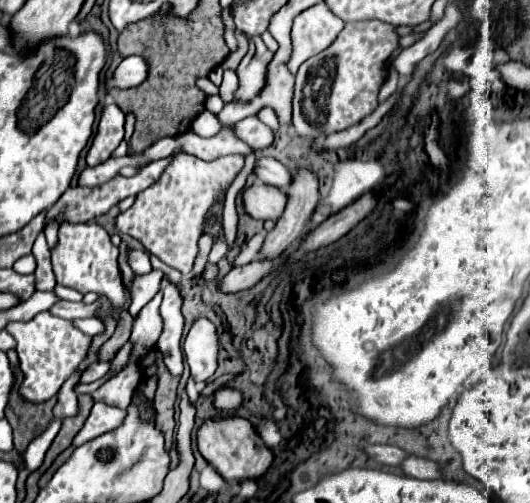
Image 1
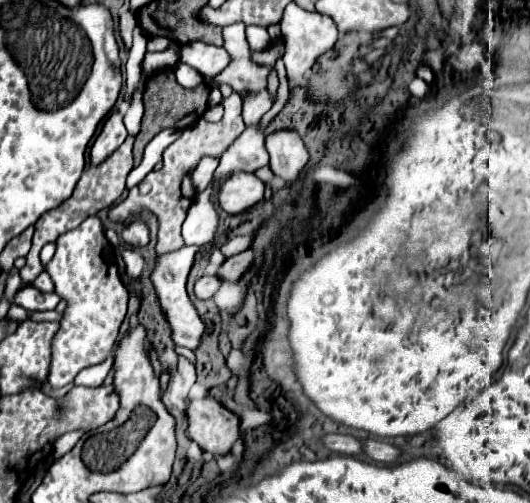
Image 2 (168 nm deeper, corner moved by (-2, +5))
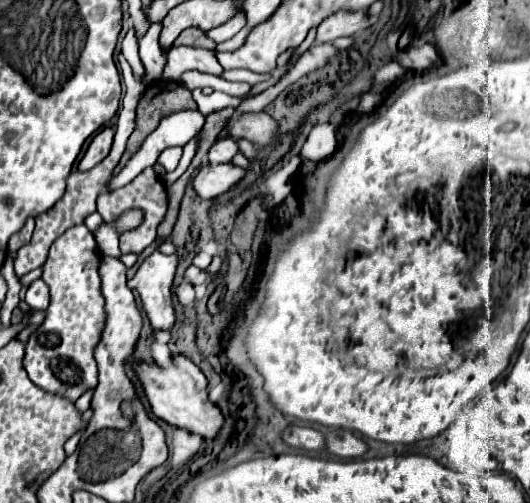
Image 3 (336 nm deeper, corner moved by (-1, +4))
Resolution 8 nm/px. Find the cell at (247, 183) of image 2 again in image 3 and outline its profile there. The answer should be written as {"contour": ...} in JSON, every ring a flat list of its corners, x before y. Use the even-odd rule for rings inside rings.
{"contour":[[218,164,218,166,202,166,196,178,192,180,196,192,204,200,214,200,228,190,232,190,242,178,246,176,246,170,234,166,234,164]]}

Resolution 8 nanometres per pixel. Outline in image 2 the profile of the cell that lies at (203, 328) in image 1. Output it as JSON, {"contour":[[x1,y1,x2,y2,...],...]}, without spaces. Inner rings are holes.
{"contour":[[191,245,191,247,181,247,173,253,165,253,165,255,157,255,155,257,155,267,151,271,151,283,155,287,155,295,157,295,157,301,161,305,161,311,165,315,165,319,169,321,169,327,171,327,171,339,177,343,177,345,183,345,183,347,189,347,191,351,197,349,199,341,201,341,201,335,205,331,205,325,203,321,199,319,193,303,189,301,189,295,187,295,187,289,185,289,185,283,187,283,187,275,191,271,191,265,193,265,193,257,195,253,199,251,197,245]]}

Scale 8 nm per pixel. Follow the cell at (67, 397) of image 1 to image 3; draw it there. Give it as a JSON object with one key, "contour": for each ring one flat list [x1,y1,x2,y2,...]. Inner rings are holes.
{"contour":[[84,224,66,230,50,246,42,272,42,280,50,288,50,306,46,320,26,344,28,378,42,390,64,394,70,400,76,400,86,388,94,388,98,380,94,350,104,330,104,296,100,292,98,266,98,244]]}

